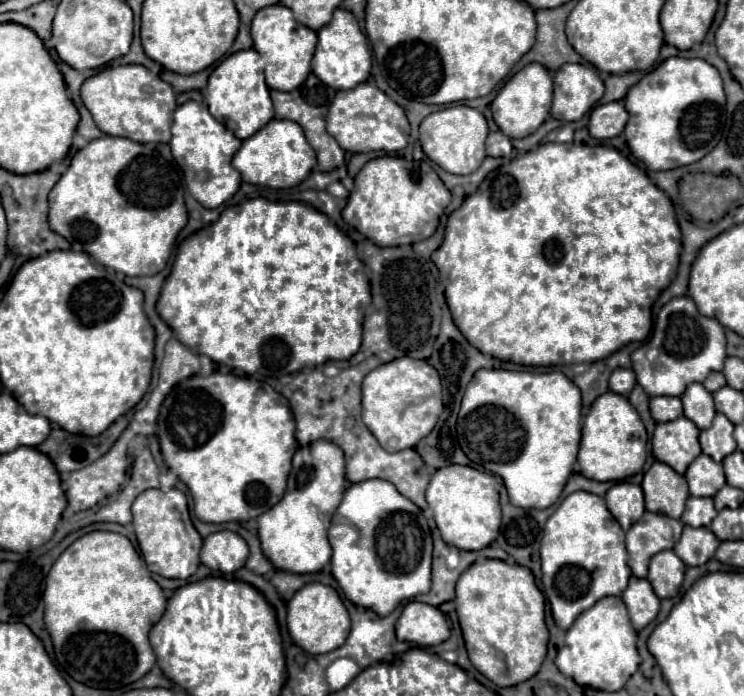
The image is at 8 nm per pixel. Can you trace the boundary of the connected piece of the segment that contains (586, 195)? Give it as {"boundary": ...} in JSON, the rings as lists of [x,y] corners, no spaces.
{"boundary":[[[539,144],[513,162],[493,170],[479,186],[479,190],[463,200],[463,204],[447,216],[445,238],[433,252],[431,260],[439,268],[445,292],[449,292],[449,310],[457,328],[479,352],[493,358],[515,362],[523,366],[559,366],[575,362],[595,362],[617,352],[621,346],[633,340],[645,340],[651,330],[651,306],[675,278],[681,252],[681,230],[675,218],[669,196],[659,190],[651,178],[629,158],[619,154],[611,146],[587,146],[587,144]]]}

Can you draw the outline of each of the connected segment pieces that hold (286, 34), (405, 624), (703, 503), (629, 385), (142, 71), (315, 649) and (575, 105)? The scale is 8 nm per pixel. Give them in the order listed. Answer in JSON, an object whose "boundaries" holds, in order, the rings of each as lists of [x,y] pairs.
{"boundaries":[[[[275,4],[257,12],[251,24],[251,36],[253,48],[261,54],[261,60],[265,62],[265,82],[269,88],[289,92],[305,82],[311,72],[311,58],[317,44],[315,30],[299,24],[293,18],[293,12],[283,4]]],[[[417,600],[405,604],[395,630],[399,640],[413,642],[421,648],[437,646],[449,638],[449,626],[441,610]]],[[[691,496],[687,500],[687,508],[681,516],[683,524],[689,524],[689,526],[709,526],[713,516],[717,516],[717,510],[713,506],[713,500],[711,498],[695,498]]],[[[617,368],[617,370],[613,370],[613,374],[609,378],[609,390],[617,392],[621,396],[629,396],[629,392],[633,390],[635,384],[637,384],[637,380],[635,380],[635,372],[631,368]]],[[[119,64],[103,68],[83,82],[81,98],[95,124],[109,136],[123,136],[141,144],[171,140],[173,112],[177,108],[175,90],[171,84],[163,82],[157,74],[141,64]]],[[[309,582],[287,602],[287,628],[293,642],[309,654],[325,654],[339,648],[349,634],[349,614],[339,594],[321,582]]],[[[563,64],[555,72],[555,98],[551,116],[557,120],[581,120],[597,100],[603,96],[605,86],[595,68],[583,64]]]]}

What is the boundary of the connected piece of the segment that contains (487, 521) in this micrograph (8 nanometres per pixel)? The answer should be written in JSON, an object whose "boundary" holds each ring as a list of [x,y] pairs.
{"boundary":[[[449,464],[439,468],[427,486],[427,504],[433,510],[437,528],[449,546],[459,550],[481,550],[489,546],[501,526],[501,506],[497,480],[489,472],[479,472],[471,466]]]}

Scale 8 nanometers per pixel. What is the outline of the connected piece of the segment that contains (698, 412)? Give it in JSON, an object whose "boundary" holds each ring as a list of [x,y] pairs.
{"boundary":[[[689,384],[689,388],[681,394],[683,410],[689,420],[697,424],[697,428],[709,428],[715,416],[713,396],[703,388],[703,384]]]}

